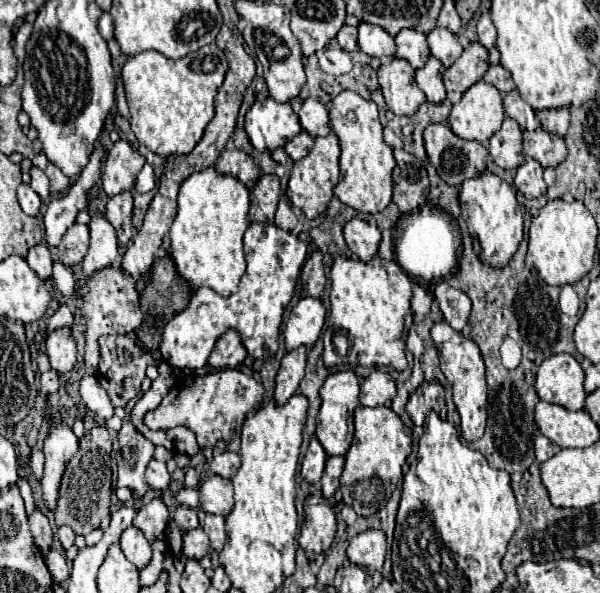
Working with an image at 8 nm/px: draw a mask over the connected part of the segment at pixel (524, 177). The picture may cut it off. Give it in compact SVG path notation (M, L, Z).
M525 160L515 174L515 186L519 192L523 192L525 198L537 198L545 194L545 180L543 180L543 168L537 164L537 160Z

